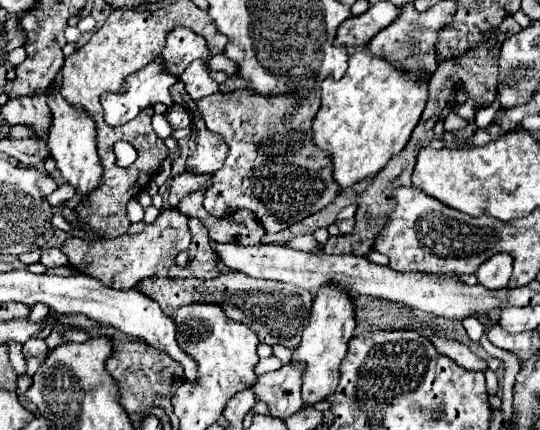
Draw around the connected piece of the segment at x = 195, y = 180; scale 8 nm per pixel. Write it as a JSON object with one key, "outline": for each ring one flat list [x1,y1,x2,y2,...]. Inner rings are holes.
{"outline":[[182,172,182,174,174,174,170,178,170,192,168,192,168,204,170,206,178,206,178,202,190,194,196,192,200,188,210,188,212,180,208,174,192,174,192,172]]}

